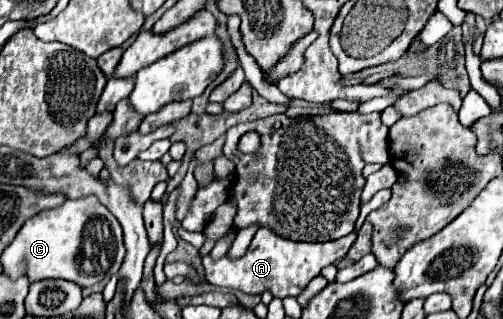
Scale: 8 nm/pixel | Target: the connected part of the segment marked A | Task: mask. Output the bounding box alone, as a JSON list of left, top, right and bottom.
[203,227,357,299]

